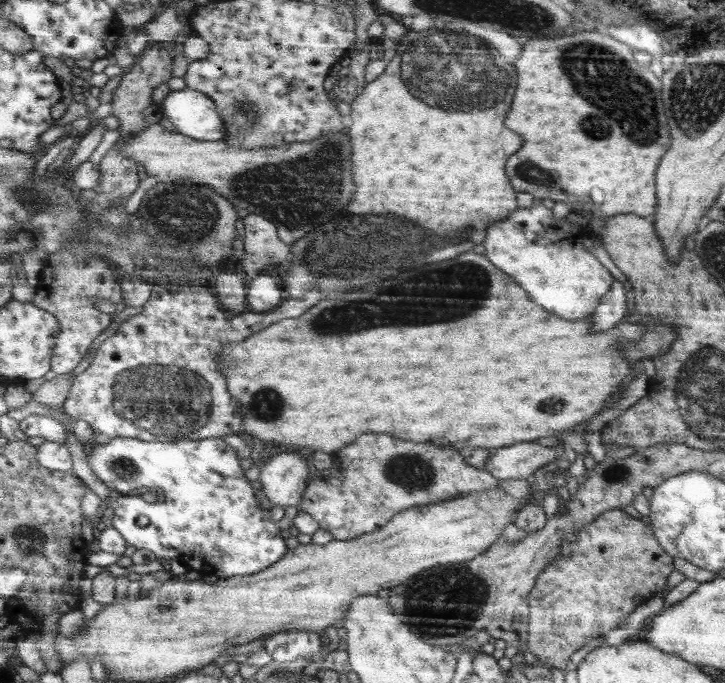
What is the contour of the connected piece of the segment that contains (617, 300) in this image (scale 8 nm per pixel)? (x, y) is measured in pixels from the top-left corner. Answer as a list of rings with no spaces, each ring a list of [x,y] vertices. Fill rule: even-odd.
[[[615,280],[610,290],[604,295],[604,302],[600,304],[600,308],[596,308],[596,312],[592,314],[590,330],[604,332],[604,330],[610,330],[619,324],[626,314],[626,298],[627,291],[624,283]]]

